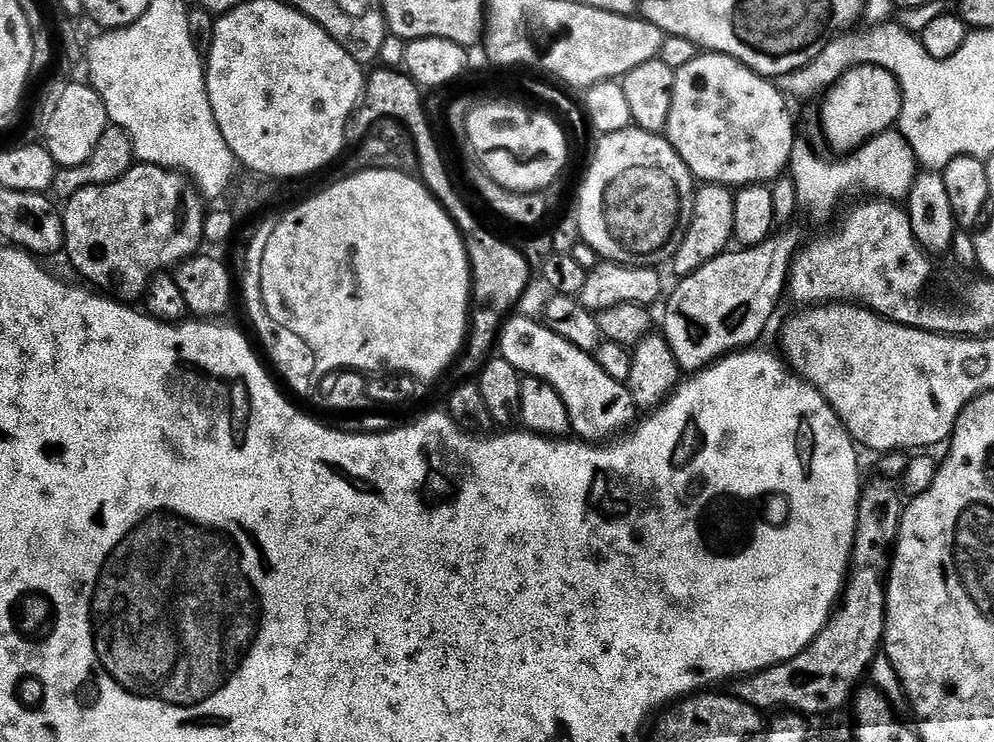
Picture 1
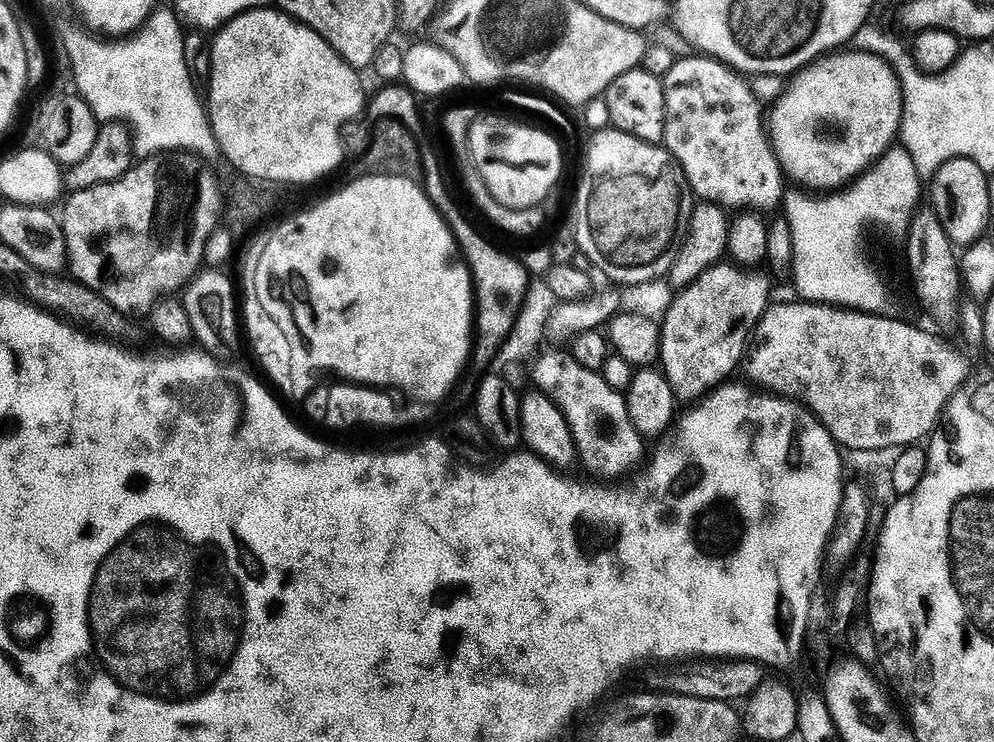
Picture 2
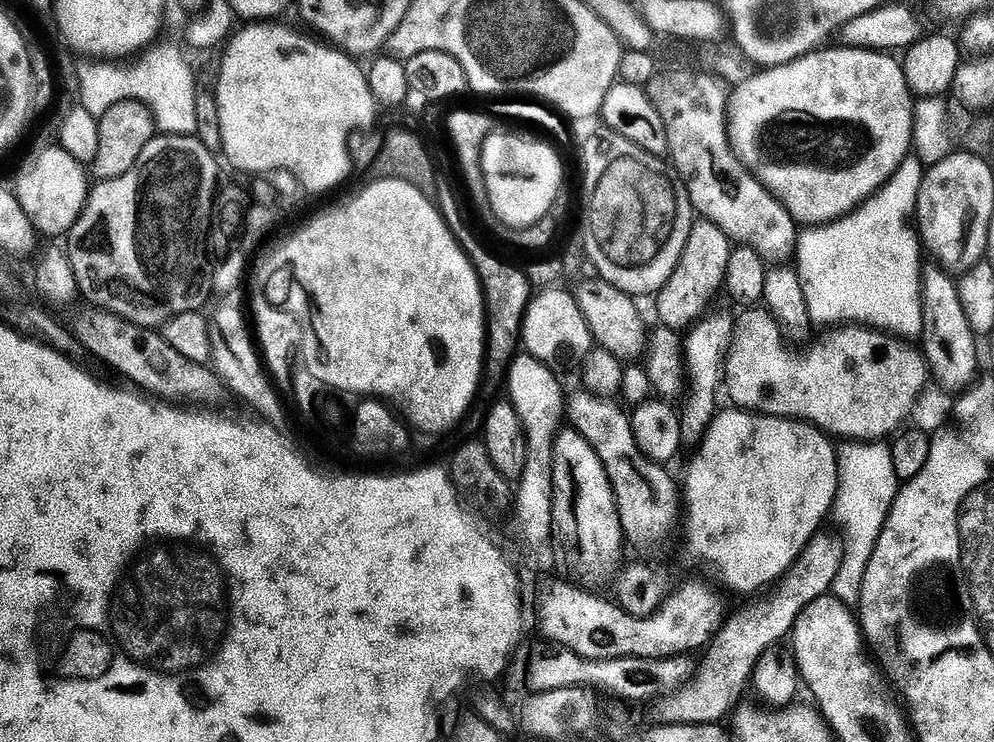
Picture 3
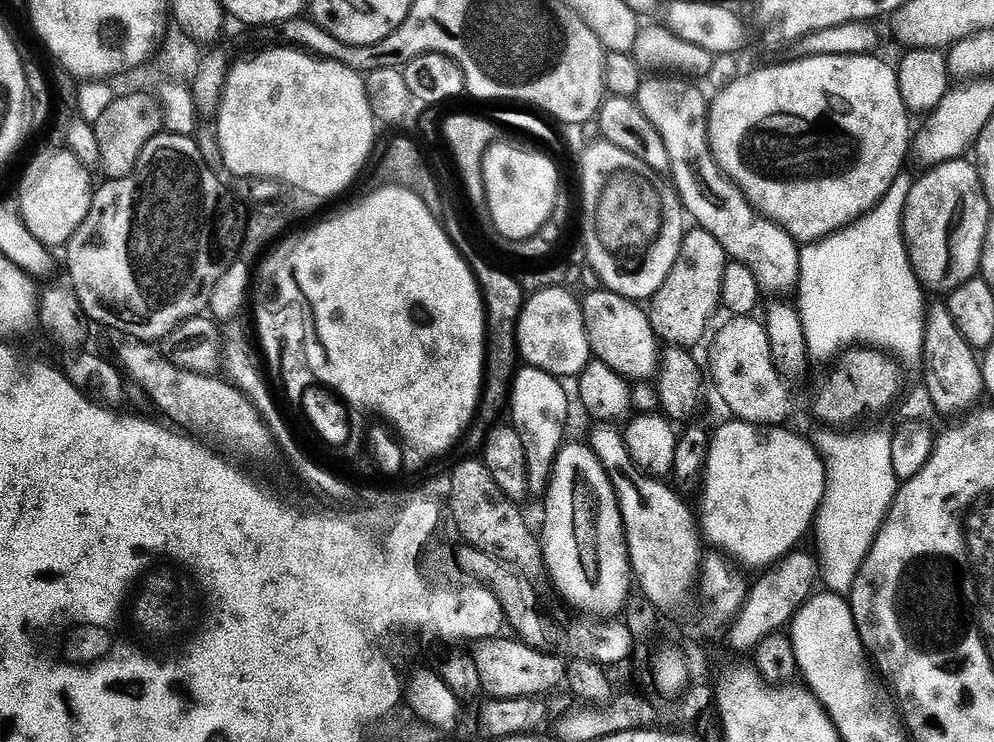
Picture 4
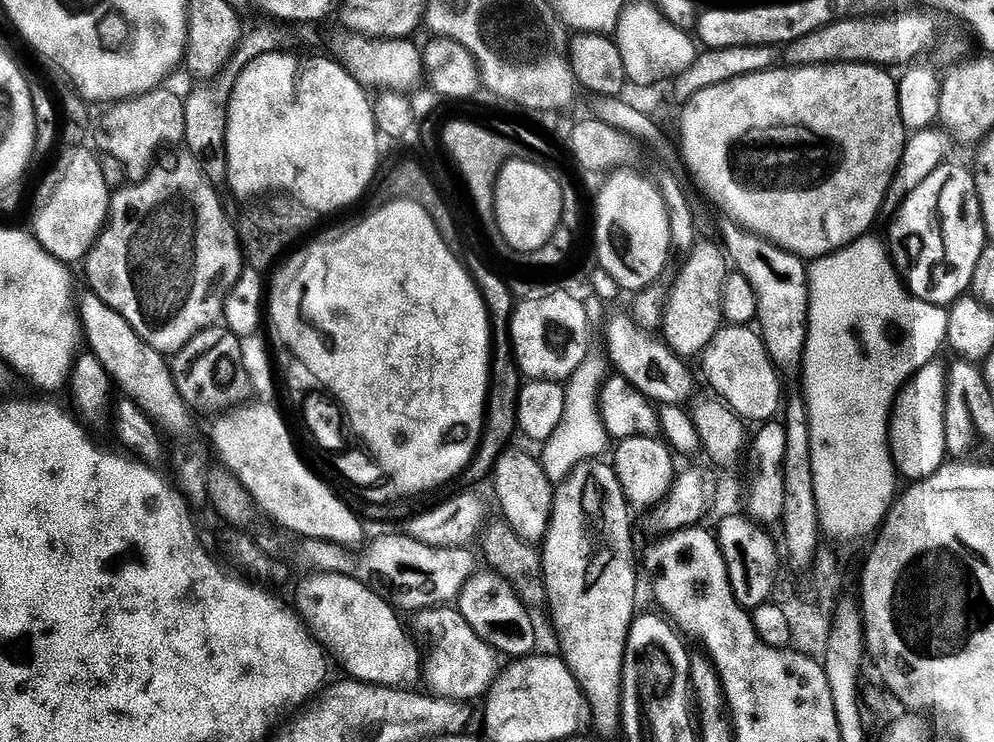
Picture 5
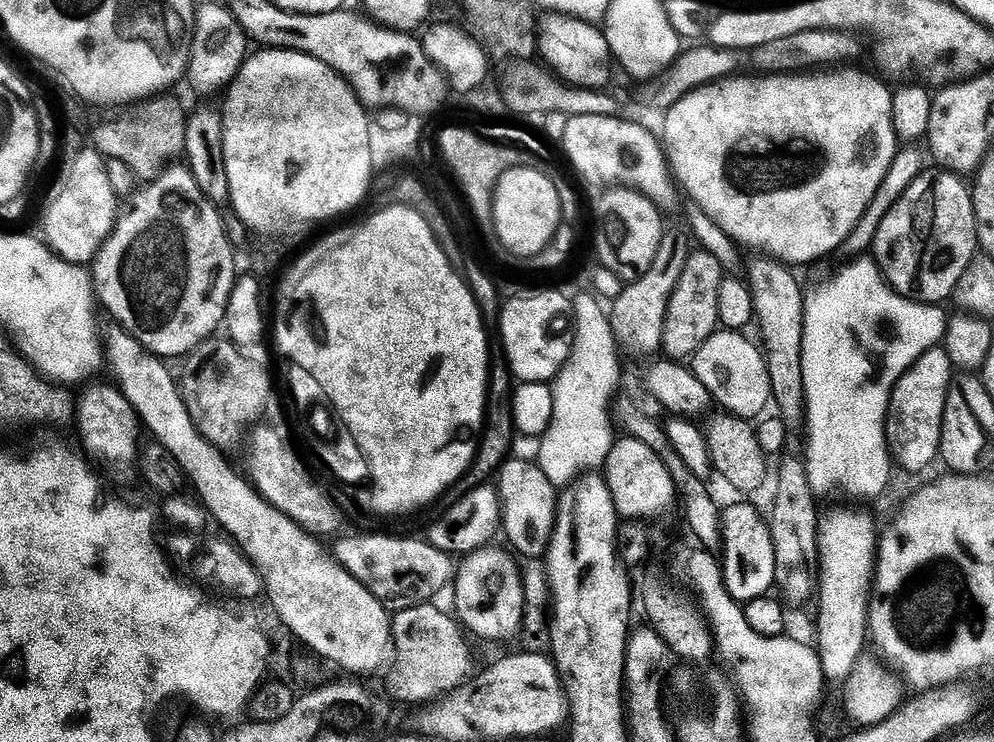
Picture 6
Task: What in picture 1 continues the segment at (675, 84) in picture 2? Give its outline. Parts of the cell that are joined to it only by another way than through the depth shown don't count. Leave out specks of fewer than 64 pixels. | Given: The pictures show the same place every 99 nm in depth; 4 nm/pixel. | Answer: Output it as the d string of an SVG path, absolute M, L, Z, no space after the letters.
M705 51L675 69L666 135L697 181L725 186L771 185L789 167L791 150L798 138L792 130L787 103L769 77L759 76L742 62L720 52Z

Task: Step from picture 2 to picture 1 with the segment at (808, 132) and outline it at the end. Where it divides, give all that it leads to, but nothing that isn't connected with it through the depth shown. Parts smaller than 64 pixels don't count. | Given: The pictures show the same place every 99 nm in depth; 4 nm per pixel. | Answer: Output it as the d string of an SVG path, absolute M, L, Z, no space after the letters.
M861 64L840 77L836 84L823 93L824 105L820 120L824 123L824 136L840 154L848 154L861 144L888 131L900 119L900 87L890 73L869 64Z

